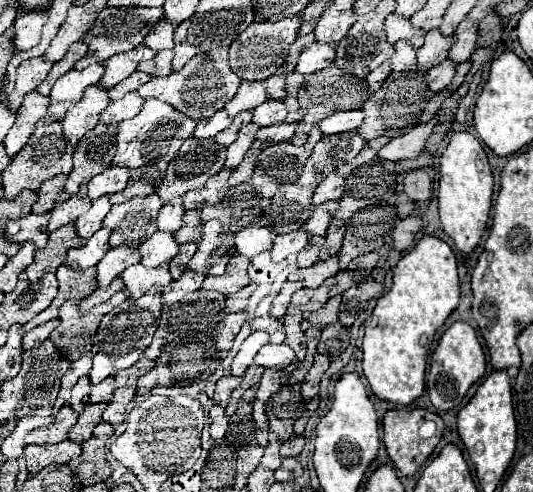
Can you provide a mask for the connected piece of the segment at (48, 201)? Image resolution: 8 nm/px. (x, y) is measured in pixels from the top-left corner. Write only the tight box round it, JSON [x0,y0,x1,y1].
[33,174,69,214]

